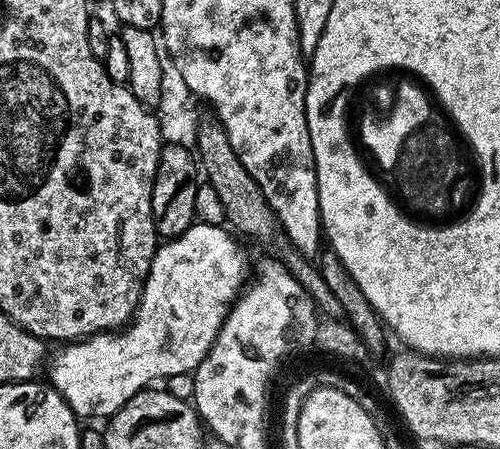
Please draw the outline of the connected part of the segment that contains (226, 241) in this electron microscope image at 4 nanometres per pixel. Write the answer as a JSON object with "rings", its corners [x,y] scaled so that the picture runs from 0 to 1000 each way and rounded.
{"rings":[[[388,492],[374,517],[316,546],[302,579],[274,697],[256,724],[232,739],[188,744],[124,768],[130,773],[108,793],[106,808],[104,797],[96,808],[94,851],[122,875],[126,891],[134,891],[156,933],[216,933],[274,873],[312,853],[312,842],[354,842],[360,833],[376,835],[392,824],[426,771],[446,713],[474,670],[474,657],[492,626],[490,566],[472,535],[476,537],[450,503]]]}

